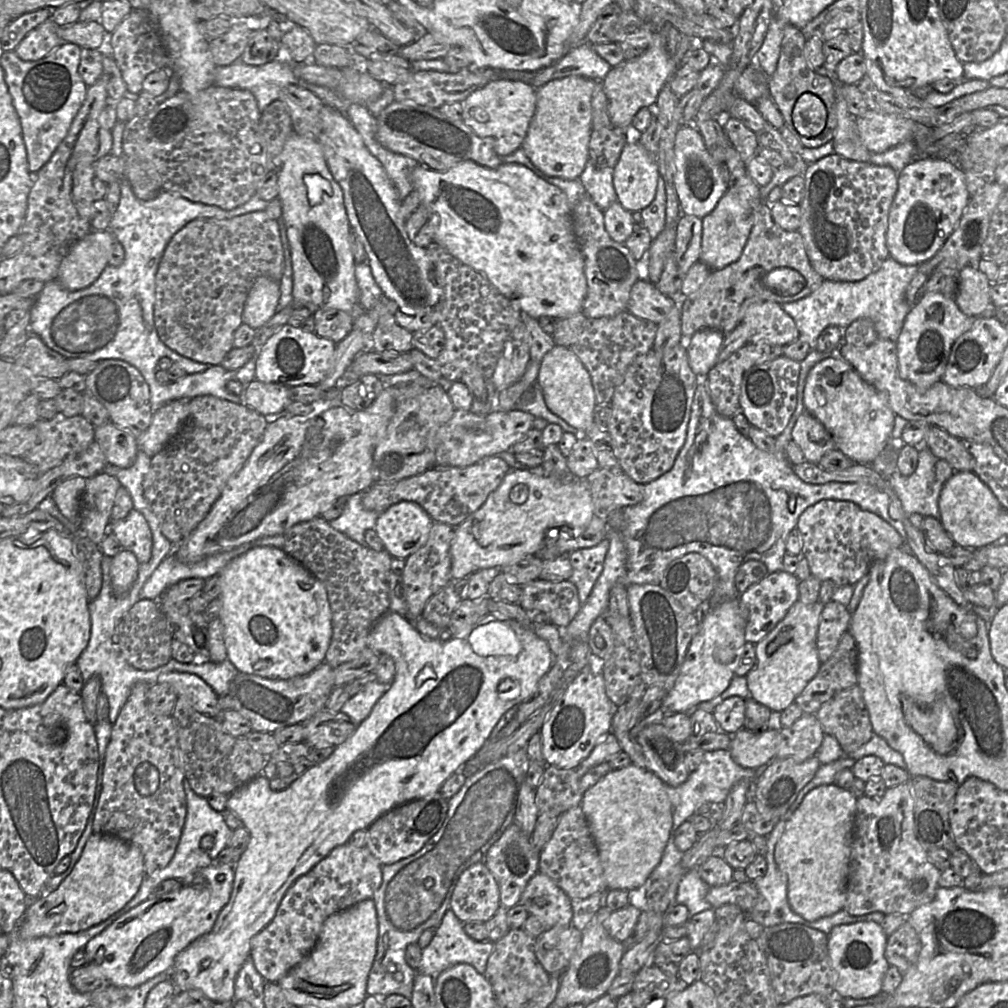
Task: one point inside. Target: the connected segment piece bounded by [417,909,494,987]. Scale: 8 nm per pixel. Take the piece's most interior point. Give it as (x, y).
(450, 945)

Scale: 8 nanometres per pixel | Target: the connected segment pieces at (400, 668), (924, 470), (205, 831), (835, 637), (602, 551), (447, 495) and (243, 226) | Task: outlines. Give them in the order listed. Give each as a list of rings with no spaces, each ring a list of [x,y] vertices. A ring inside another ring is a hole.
[[[389,610],[372,627],[368,638],[368,647],[378,653],[385,653],[391,656],[395,662],[396,673],[387,692],[377,701],[369,716],[345,742],[335,748],[329,758],[321,763],[316,763],[306,773],[297,777],[287,789],[275,792],[270,788],[269,780],[265,776],[259,775],[228,796],[226,810],[234,812],[241,819],[243,826],[250,833],[250,840],[247,848],[234,867],[234,883],[230,899],[218,914],[213,928],[208,933],[196,938],[175,956],[173,974],[170,981],[180,989],[180,992],[199,989],[214,1002],[234,1001],[235,978],[243,963],[250,955],[251,940],[271,922],[288,888],[298,878],[308,873],[316,864],[328,856],[334,848],[347,843],[351,835],[357,830],[368,829],[379,817],[397,806],[425,798],[438,792],[443,783],[453,773],[460,771],[465,763],[473,758],[483,747],[501,716],[511,708],[523,703],[535,692],[540,679],[547,674],[555,661],[548,643],[539,638],[530,628],[525,628],[515,620],[508,619],[503,615],[489,613],[481,618],[473,628],[470,634],[466,632],[463,634],[463,637],[453,637],[448,641],[429,639],[416,629],[413,622]],[[504,680],[512,680],[516,686],[509,686],[500,692],[499,685]]]
[[[923,447],[917,468],[911,475],[904,476],[897,470],[887,476],[906,516],[918,513],[924,517],[940,518],[938,499],[943,484],[936,479],[934,468],[937,460],[929,448]]]
[[[186,778],[183,781],[183,788],[186,796],[186,818],[173,858],[163,869],[144,877],[137,893],[121,911],[127,909],[128,912],[141,902],[149,899],[152,891],[162,881],[166,879],[184,879],[198,869],[210,866],[212,860],[216,859],[218,854],[227,847],[233,830],[226,825],[223,814],[212,809],[205,797],[195,794]],[[204,835],[211,835],[214,837],[214,846],[209,853],[206,853],[200,848],[200,840]]]
[[[830,601],[824,604],[816,637],[819,661],[824,663],[835,652],[839,641],[848,630],[851,614],[844,605]]]
[[[606,537],[596,546],[578,549],[567,555],[573,567],[573,573],[568,580],[577,587],[581,606],[588,599],[602,573],[609,546],[610,541]]]
[[[498,456],[485,457],[467,467],[434,467],[419,475],[398,481],[374,482],[364,492],[362,502],[367,510],[380,513],[401,501],[416,502],[433,521],[457,527],[485,503],[510,469],[510,466]]]
[[[255,211],[231,219],[201,218],[187,223],[167,244],[155,276],[155,303],[153,320],[159,339],[176,353],[199,363],[220,365],[225,355],[233,348],[235,330],[242,324],[242,313],[248,293],[260,276],[280,281],[284,271],[284,252],[281,243],[279,223],[271,219],[266,211]]]

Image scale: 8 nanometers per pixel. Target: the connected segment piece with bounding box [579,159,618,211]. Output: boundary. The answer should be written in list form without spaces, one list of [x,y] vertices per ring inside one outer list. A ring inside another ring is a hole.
[[[588,159],[579,180],[602,211],[618,200],[613,186],[613,168],[599,169]]]

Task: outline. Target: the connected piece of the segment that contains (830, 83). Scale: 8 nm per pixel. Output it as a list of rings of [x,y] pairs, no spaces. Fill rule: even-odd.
[[[786,24],[784,26],[784,36],[781,43],[781,51],[777,63],[777,67],[772,76],[769,77],[768,89],[769,95],[780,113],[782,114],[785,126],[794,134],[802,143],[804,148],[818,148],[826,143],[833,141],[835,136],[835,129],[837,126],[836,104],[835,104],[835,82],[833,75],[822,76],[818,75],[808,64],[805,54],[804,46],[806,38],[802,31],[797,27]],[[804,93],[811,93],[818,96],[824,103],[827,110],[827,121],[824,130],[818,136],[807,138],[799,134],[793,127],[792,111],[794,105]]]

